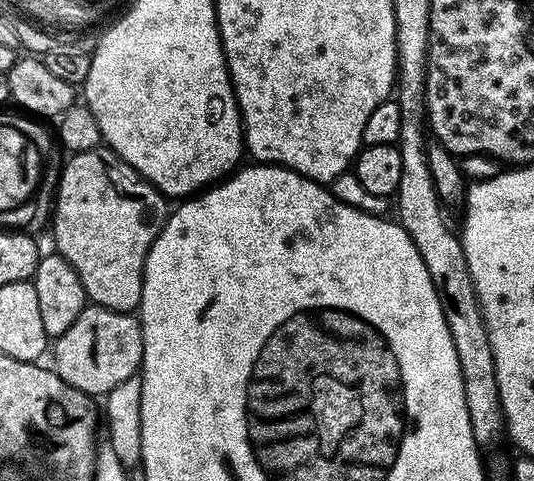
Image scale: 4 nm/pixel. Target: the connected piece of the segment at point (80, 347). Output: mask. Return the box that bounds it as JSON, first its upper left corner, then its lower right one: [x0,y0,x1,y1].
[52,304,142,396]

